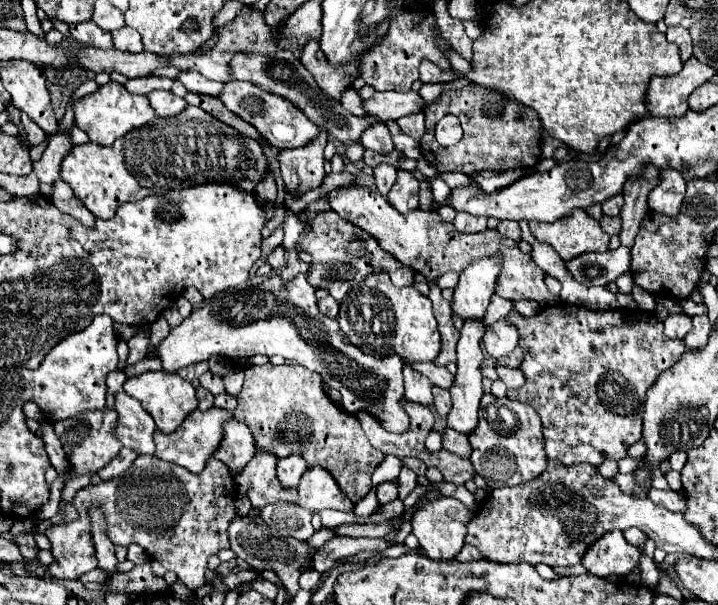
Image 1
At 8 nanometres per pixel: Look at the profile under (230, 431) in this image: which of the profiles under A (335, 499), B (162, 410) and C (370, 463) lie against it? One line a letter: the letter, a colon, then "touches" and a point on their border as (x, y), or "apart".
A: apart
B: apart
C: touches (244, 421)

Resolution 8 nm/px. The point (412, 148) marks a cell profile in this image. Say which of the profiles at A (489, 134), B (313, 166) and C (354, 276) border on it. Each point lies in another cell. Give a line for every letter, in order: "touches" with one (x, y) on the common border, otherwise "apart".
A: touches (418, 148)
B: apart
C: apart

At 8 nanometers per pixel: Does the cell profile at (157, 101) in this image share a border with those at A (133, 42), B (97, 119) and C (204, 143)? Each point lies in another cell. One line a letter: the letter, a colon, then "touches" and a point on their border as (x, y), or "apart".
A: apart
B: touches (150, 106)
C: touches (172, 115)

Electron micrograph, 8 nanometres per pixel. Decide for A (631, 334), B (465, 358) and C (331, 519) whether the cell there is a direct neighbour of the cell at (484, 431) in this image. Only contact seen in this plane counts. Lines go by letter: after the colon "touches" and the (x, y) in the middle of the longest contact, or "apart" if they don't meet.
A: touches (538, 417)
B: touches (477, 415)
C: apart

